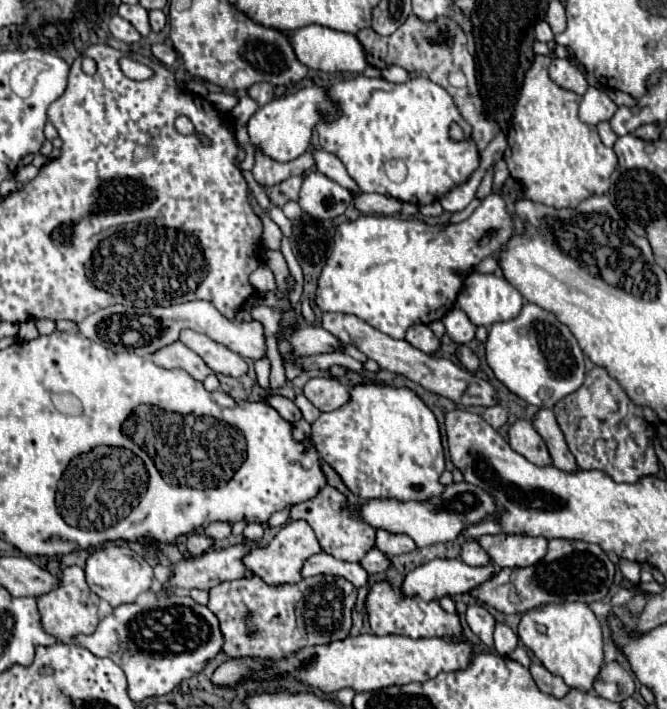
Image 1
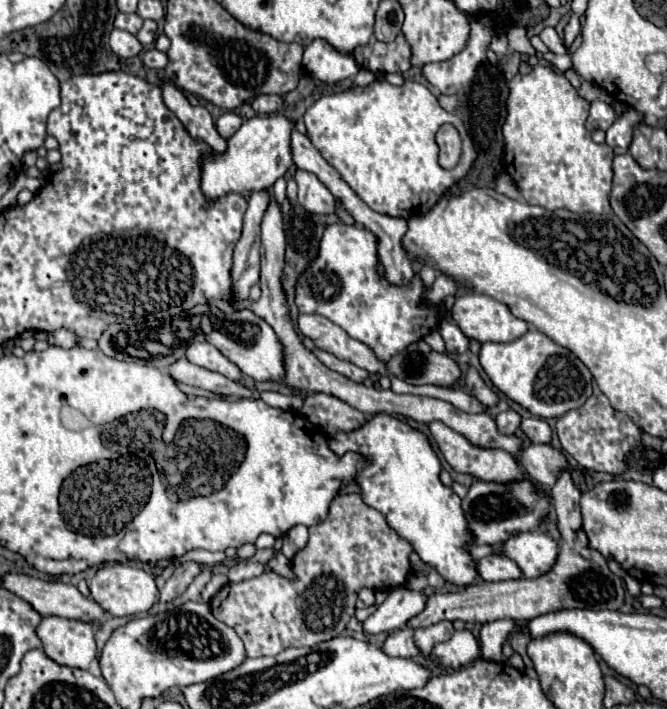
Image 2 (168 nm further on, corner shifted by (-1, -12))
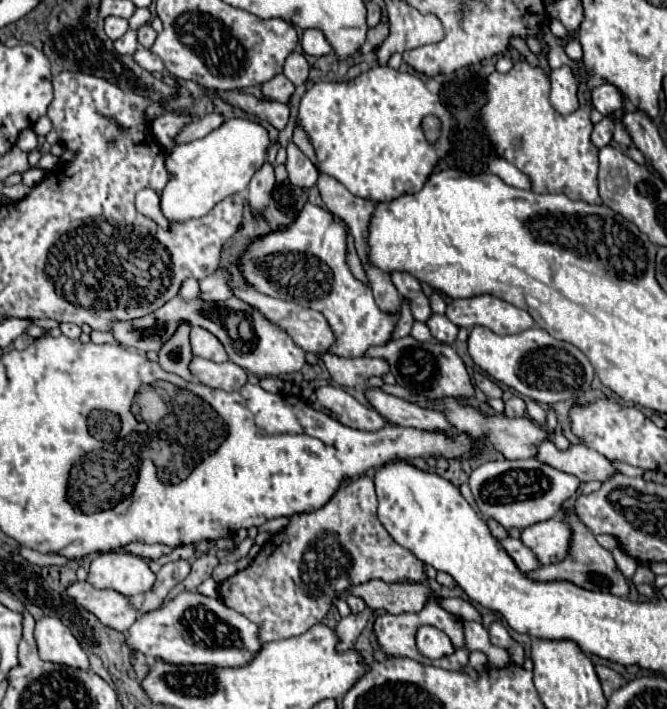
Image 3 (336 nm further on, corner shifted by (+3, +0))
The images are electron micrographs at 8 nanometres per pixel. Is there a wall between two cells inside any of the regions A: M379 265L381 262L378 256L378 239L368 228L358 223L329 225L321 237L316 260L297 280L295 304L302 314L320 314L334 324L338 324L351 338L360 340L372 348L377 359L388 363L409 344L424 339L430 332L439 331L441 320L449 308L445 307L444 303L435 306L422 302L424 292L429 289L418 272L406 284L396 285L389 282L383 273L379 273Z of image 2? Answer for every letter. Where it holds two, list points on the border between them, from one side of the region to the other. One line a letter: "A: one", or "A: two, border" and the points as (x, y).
A: one

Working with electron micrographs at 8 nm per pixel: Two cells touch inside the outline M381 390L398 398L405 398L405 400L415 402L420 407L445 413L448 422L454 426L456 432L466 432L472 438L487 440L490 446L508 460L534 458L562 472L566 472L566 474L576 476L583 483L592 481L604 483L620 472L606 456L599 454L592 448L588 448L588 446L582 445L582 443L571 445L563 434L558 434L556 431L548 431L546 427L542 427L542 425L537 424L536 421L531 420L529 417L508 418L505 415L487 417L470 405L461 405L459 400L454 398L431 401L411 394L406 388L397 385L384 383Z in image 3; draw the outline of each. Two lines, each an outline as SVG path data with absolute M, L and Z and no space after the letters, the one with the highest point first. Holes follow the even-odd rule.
M384 383L381 390L390 395L397 396L398 398L405 398L405 400L415 402L415 404L419 404L420 407L445 413L448 422L454 426L456 432L466 432L466 434L469 434L472 438L487 440L490 446L496 449L508 460L537 459L538 447L547 439L551 440L556 448L562 451L568 450L569 446L571 446L570 442L568 442L569 440L567 440L563 434L558 434L556 431L548 431L546 427L542 427L542 425L537 424L536 421L531 420L529 417L508 418L505 417L505 415L487 417L470 405L461 405L459 400L454 398L431 401L418 397L415 394L411 394L406 388L397 385Z
M544 440L538 447L537 460L566 474L572 474L583 483L604 483L620 472L606 456L582 443L571 445L568 450L562 451L551 440Z

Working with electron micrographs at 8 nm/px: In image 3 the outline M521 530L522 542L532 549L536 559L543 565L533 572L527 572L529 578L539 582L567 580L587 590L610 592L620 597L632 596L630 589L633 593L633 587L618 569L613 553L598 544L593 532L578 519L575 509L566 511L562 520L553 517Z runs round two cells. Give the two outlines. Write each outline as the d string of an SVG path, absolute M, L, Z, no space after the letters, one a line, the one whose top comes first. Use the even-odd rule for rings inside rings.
M575 509L566 511L563 519L572 528L572 540L568 556L557 564L543 565L537 570L533 570L533 572L527 572L529 578L539 580L539 582L567 580L587 590L610 592L610 594L620 597L632 596L630 589L633 593L633 587L628 579L624 577L623 572L618 569L613 553L598 544L593 532L578 519Z
M550 518L521 529L521 539L542 565L562 562L570 551L572 528L564 519Z

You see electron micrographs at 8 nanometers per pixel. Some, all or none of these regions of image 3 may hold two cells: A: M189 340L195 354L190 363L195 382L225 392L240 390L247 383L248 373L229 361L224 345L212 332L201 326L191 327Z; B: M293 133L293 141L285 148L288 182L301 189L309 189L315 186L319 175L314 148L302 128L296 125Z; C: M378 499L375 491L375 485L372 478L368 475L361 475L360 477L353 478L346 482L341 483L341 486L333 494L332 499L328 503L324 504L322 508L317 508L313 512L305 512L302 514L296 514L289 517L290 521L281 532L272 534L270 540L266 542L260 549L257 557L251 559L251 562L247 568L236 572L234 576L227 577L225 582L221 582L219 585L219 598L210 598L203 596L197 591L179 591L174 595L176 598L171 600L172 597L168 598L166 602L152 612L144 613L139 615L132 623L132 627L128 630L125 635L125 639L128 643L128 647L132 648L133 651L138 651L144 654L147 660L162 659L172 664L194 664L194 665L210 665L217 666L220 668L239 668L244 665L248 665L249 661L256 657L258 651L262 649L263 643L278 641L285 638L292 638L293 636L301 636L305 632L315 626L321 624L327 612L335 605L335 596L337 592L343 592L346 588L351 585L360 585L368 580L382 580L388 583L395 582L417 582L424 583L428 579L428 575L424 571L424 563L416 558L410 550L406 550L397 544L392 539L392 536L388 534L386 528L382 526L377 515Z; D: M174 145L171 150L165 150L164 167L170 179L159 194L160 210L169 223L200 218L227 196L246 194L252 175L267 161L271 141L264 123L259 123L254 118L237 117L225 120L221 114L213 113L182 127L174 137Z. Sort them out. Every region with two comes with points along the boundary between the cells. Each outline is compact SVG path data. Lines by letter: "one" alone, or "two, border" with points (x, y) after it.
A: two, border (195, 356), (197, 355), (216, 362), (228, 361)
B: two, border (293, 140), (293, 143), (316, 165)
C: two, border (218, 598), (250, 619), (258, 628), (259, 637), (263, 642)
D: two, border (225, 120), (202, 137), (175, 145)

